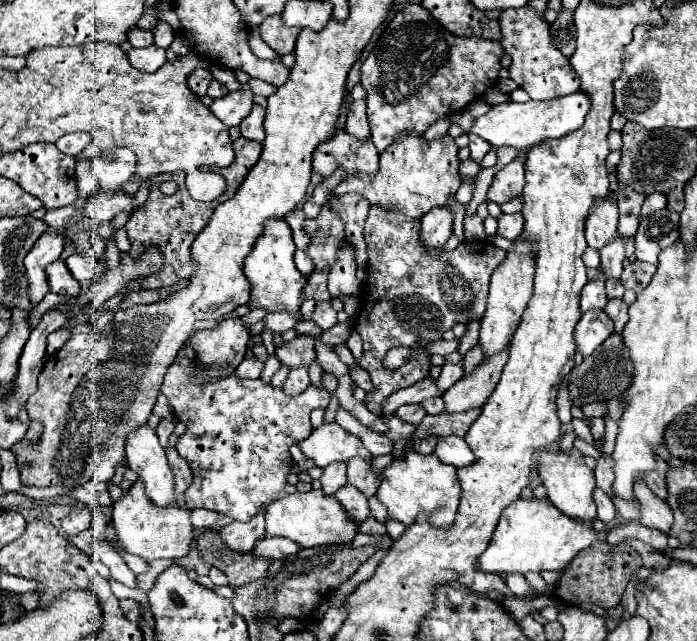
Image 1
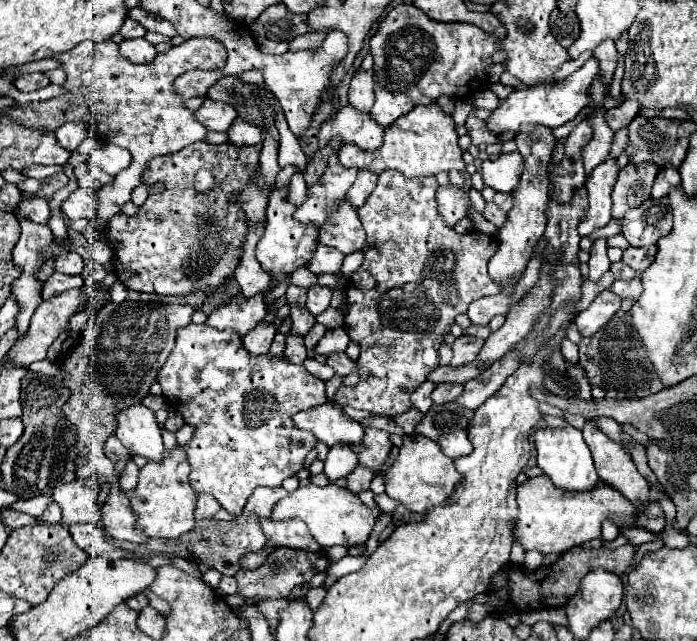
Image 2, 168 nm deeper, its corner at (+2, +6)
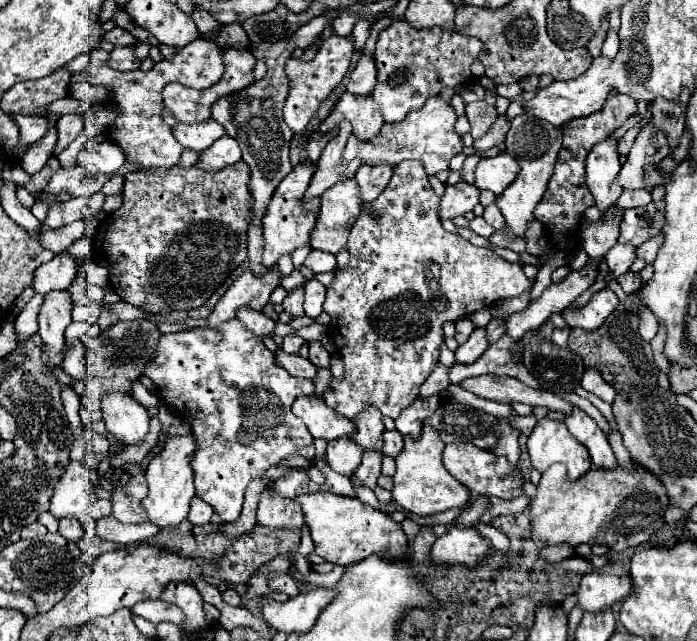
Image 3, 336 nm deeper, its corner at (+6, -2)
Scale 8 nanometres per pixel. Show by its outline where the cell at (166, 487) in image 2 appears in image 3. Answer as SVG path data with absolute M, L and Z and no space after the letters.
M192 434L188 436L172 436L166 440L164 450L152 458L152 462L146 468L146 480L148 480L148 496L142 500L142 506L146 508L148 520L160 528L176 526L188 516L188 504L194 496L194 480L192 480L192 458L196 452L196 438Z

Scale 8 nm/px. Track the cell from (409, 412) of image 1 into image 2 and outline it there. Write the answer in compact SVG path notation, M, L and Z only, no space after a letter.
M424 382L424 384L420 384L418 388L416 388L416 392L410 396L410 400L412 400L412 406L414 408L418 408L422 414L432 406L432 400L430 400L430 394L432 394L432 390L434 390L436 386L434 384L430 384L430 382Z

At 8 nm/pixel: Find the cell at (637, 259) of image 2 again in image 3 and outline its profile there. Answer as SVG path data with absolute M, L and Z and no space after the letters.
M664 234L652 236L652 238L646 240L642 246L638 246L638 250L636 250L638 258L642 258L642 260L646 260L646 262L654 262L654 258L656 258L662 242L664 242Z

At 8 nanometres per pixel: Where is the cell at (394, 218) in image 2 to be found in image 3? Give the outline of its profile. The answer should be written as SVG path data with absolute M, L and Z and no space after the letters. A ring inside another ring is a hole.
M404 160L394 168L394 176L382 196L366 204L364 214L358 216L348 236L350 262L346 268L334 272L334 282L324 302L324 312L332 318L328 336L344 362L344 376L330 380L324 400L350 420L354 420L366 404L376 406L392 420L398 418L398 414L418 398L420 386L438 364L444 322L456 322L496 300L514 298L532 288L532 282L522 272L522 264L506 262L492 250L476 248L462 236L446 232L436 212L438 206L440 198L432 190L422 162ZM370 212L380 212L380 218L372 218Z

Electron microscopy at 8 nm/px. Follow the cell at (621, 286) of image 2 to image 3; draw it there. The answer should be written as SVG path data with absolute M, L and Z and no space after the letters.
M626 272L626 274L618 276L618 284L622 286L622 290L624 290L626 294L632 294L632 292L636 292L636 290L642 286L640 272Z

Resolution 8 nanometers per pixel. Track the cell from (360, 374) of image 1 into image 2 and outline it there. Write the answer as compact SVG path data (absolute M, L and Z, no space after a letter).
M344 352L332 354L326 358L326 364L332 366L340 376L348 376L352 372L358 372L358 362L352 362Z

